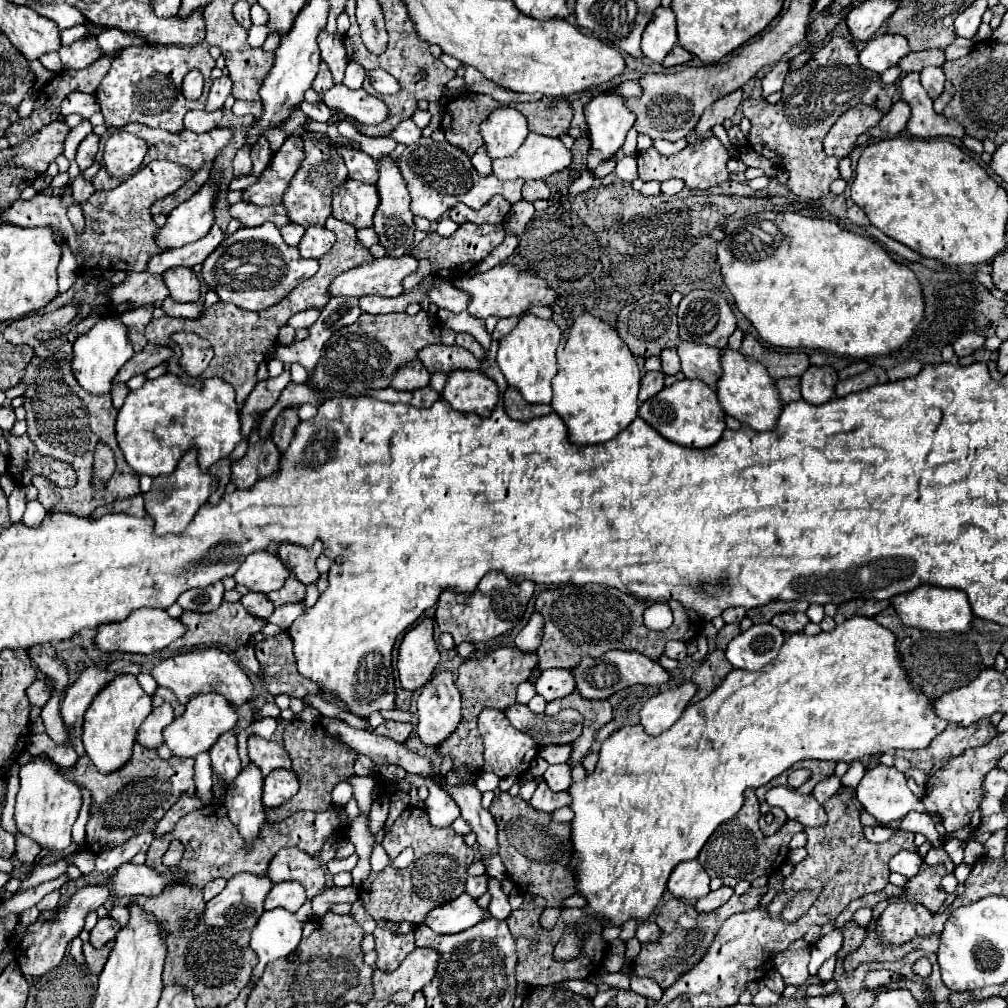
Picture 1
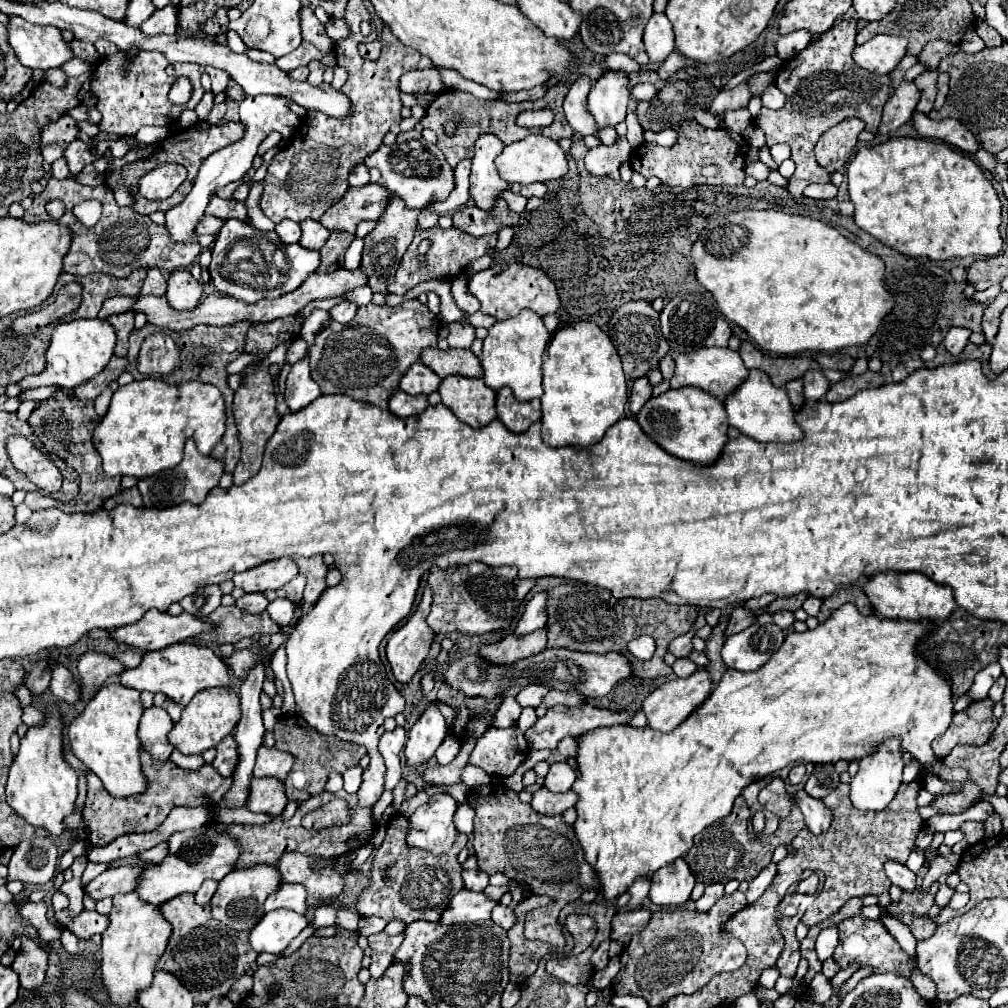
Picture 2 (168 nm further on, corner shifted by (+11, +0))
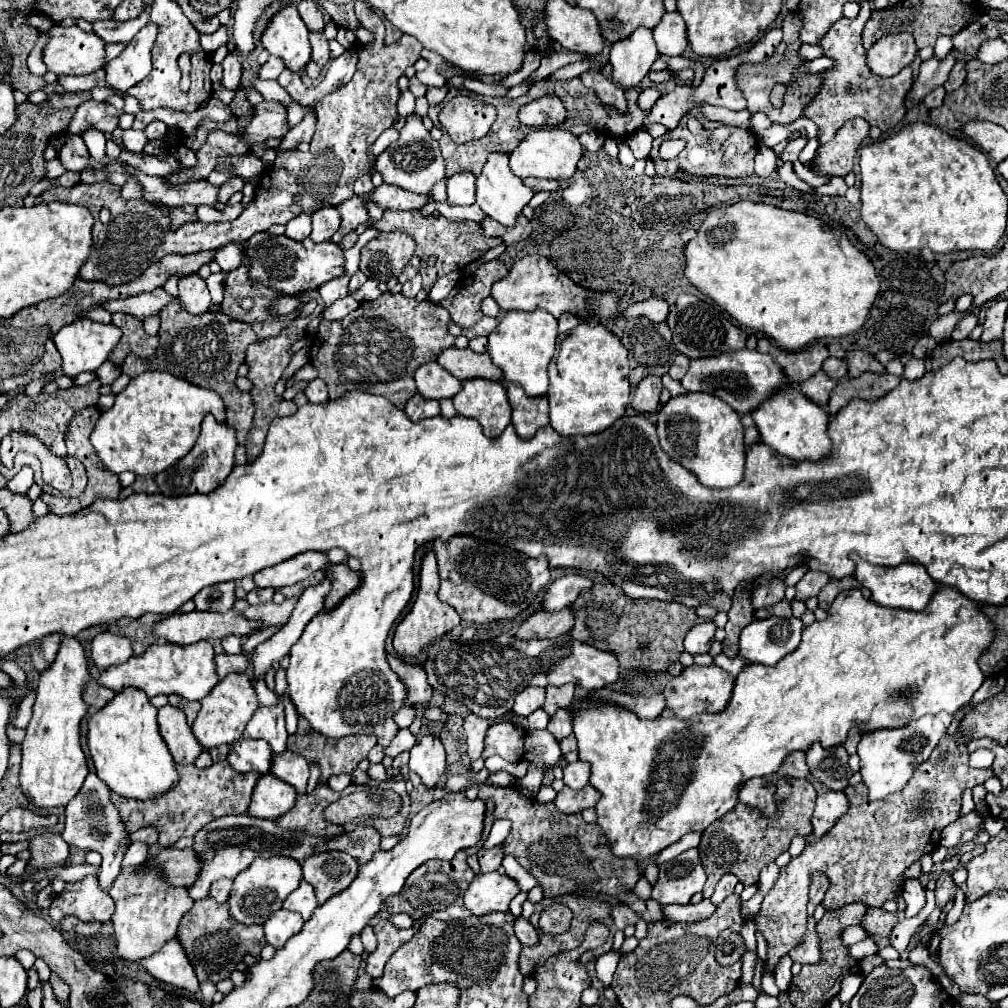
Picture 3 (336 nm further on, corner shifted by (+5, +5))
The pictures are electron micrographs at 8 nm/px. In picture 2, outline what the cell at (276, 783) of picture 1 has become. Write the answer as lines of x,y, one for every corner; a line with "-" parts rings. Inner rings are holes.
261,777
251,781
251,793
247,801
247,809
255,813
271,813
279,815
287,805
283,781
275,777

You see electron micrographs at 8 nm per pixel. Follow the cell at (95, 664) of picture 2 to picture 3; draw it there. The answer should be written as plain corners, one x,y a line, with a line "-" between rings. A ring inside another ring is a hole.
101,632
95,636
95,640
91,642
93,650
93,662
97,668
105,670
113,664
123,664
133,656
133,646
131,640
127,636
121,634
113,634
113,632

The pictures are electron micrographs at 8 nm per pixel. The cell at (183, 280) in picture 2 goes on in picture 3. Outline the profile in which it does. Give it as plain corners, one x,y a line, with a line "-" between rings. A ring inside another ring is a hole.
187,276
179,280
181,308
189,314
205,314
211,308
211,296
201,276

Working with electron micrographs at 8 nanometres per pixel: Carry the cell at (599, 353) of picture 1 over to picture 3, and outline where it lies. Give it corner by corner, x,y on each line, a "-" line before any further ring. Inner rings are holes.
579,324
561,342
561,352
549,366
551,428
561,436
595,434
621,418
629,404
627,348
603,324

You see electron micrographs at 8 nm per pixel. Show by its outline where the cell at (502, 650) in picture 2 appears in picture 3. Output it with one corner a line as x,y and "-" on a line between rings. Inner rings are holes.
567,606
567,608
559,610
559,612
539,610
521,624
517,636
525,638
525,640
531,640
531,638
555,638
555,636
571,632
573,624
575,624
575,620
573,620
571,606

